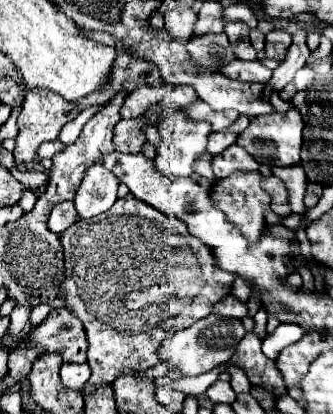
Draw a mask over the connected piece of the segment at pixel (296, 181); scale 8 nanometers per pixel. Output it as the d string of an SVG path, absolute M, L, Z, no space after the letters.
M294 165L294 167L272 167L272 173L286 183L288 203L290 203L292 213L304 215L304 211L306 211L306 205L302 201L304 191L306 191L306 173L304 173L304 169L300 165Z

